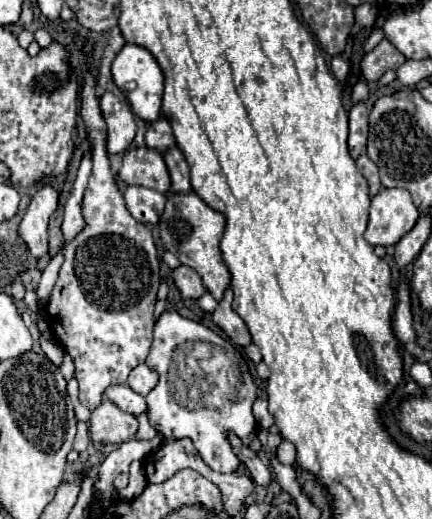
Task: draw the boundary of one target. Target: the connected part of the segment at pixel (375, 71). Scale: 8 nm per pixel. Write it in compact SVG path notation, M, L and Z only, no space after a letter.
M383 39L371 53L365 55L361 61L361 71L367 81L377 81L385 71L397 71L407 59L387 41Z

